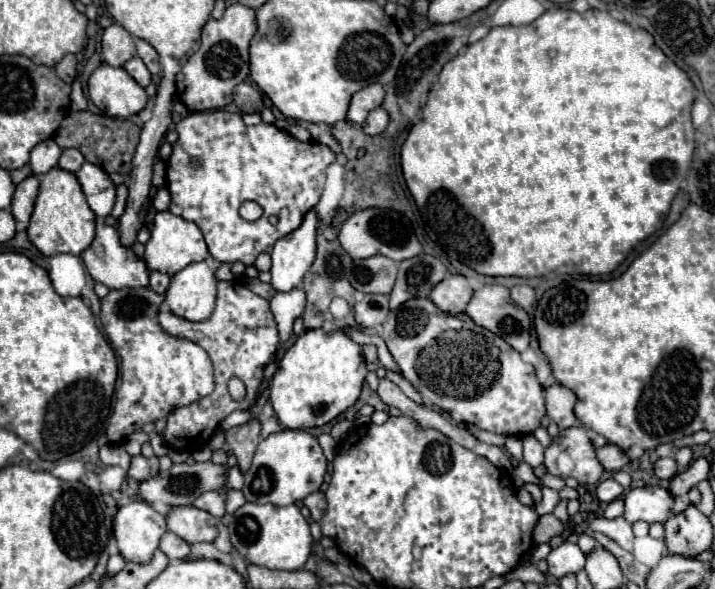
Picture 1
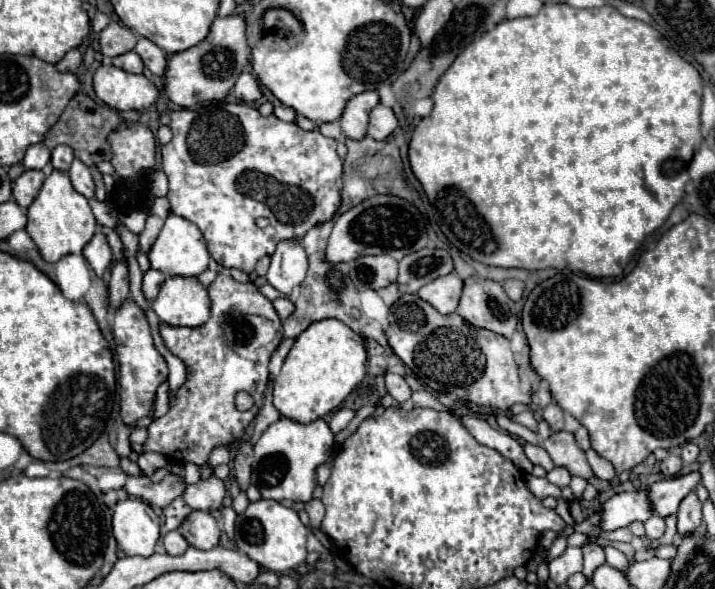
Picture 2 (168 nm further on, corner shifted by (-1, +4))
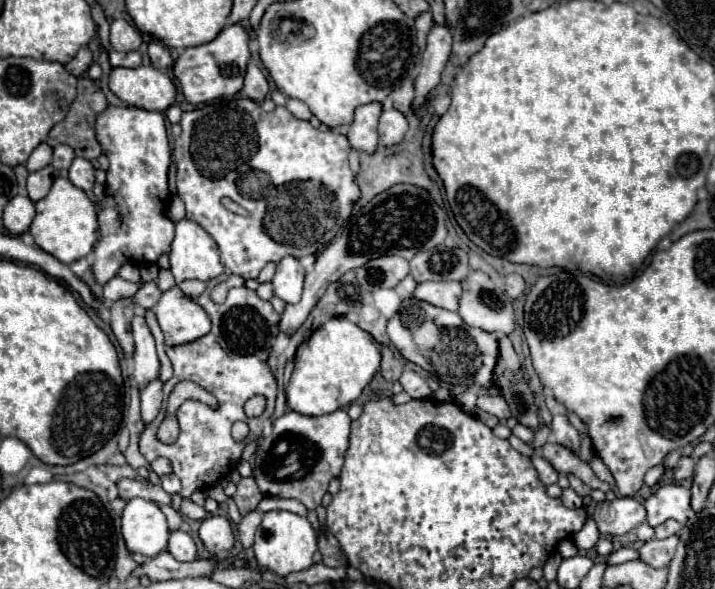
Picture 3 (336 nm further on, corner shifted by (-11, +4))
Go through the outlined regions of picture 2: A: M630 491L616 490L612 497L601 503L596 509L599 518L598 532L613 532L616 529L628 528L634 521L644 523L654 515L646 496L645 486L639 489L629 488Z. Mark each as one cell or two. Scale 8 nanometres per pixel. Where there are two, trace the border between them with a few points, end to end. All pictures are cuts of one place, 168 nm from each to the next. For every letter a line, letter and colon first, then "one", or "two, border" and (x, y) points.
A: one

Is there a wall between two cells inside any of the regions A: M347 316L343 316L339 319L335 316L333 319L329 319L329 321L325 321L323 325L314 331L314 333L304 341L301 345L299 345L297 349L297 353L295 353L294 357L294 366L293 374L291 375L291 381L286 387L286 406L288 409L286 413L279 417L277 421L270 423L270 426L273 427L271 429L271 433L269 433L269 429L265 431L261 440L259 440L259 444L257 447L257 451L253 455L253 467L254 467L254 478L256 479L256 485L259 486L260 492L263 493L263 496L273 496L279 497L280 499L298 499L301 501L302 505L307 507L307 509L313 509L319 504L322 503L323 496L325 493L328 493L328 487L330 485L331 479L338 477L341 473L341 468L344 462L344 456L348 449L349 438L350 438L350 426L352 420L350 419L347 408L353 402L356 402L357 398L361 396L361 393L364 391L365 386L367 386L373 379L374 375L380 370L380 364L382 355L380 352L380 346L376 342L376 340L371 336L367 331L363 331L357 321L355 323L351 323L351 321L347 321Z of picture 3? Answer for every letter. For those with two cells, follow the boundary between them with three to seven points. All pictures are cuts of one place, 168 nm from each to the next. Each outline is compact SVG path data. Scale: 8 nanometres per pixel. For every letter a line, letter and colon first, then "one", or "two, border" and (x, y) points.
A: two, border (288, 409), (308, 416), (326, 414), (341, 407), (346, 409)

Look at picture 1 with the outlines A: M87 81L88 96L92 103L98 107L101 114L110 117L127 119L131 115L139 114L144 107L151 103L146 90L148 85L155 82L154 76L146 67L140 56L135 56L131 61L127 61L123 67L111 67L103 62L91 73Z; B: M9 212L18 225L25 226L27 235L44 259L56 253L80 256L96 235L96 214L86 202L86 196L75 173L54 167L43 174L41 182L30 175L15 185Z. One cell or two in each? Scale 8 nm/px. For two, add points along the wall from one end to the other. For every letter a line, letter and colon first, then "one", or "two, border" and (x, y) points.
A: two, border (122, 68), (133, 78), (143, 88)
B: two, border (39, 182), (33, 211), (25, 226)

